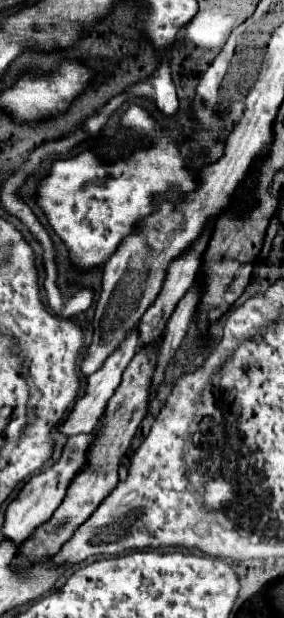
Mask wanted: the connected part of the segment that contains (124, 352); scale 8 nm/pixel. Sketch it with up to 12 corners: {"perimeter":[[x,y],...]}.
{"perimeter":[[137,326],[87,378],[63,434],[91,432],[135,356]]}

